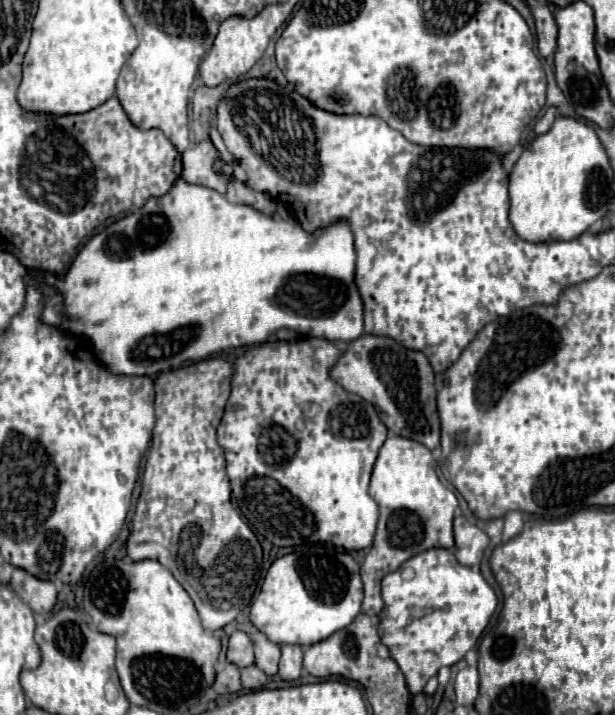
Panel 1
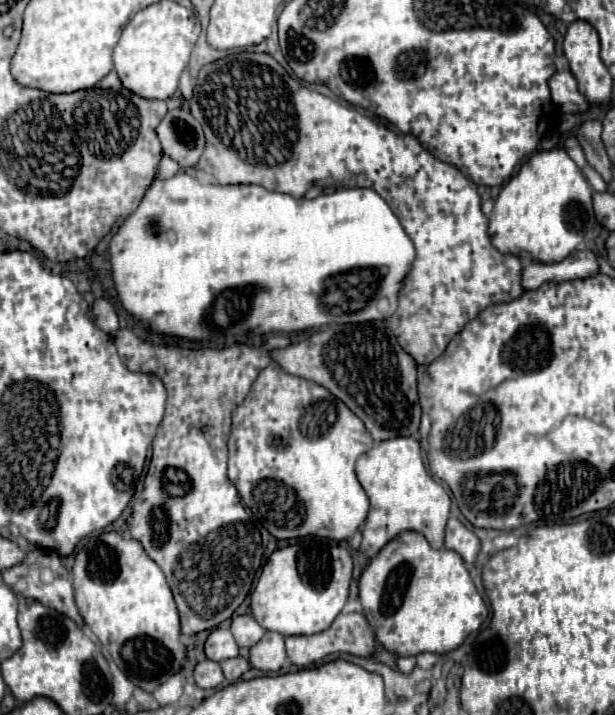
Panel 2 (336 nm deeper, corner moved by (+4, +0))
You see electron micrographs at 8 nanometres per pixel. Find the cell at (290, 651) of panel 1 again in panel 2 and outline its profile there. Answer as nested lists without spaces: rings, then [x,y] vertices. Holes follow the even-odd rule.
[[[266,632],[258,644],[250,648],[250,666],[264,672],[278,672],[286,662],[284,636],[278,632]]]

